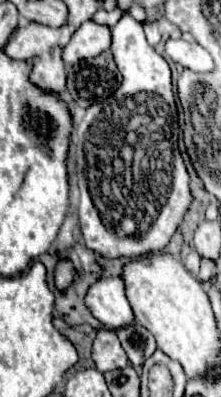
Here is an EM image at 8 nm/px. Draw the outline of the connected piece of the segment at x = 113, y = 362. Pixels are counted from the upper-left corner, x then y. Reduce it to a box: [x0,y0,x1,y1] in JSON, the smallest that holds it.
[93,328,129,372]

